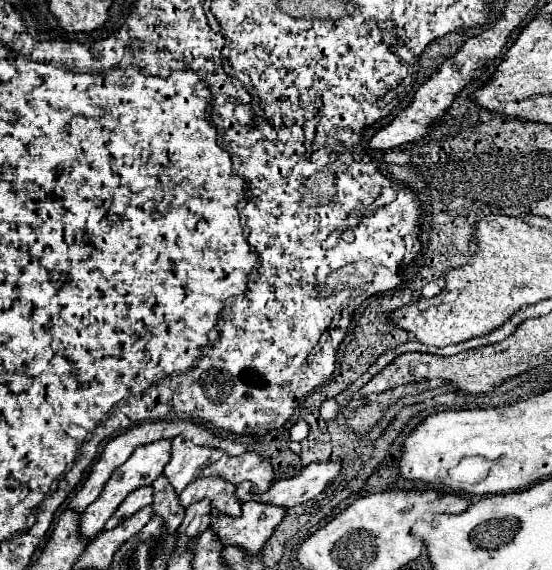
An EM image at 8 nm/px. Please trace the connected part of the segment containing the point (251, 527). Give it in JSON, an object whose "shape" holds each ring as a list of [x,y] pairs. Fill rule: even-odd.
{"shape":[[[247,502],[243,504],[243,514],[239,518],[231,518],[213,510],[209,528],[223,546],[239,546],[249,554],[259,554],[283,516],[285,508]]]}

